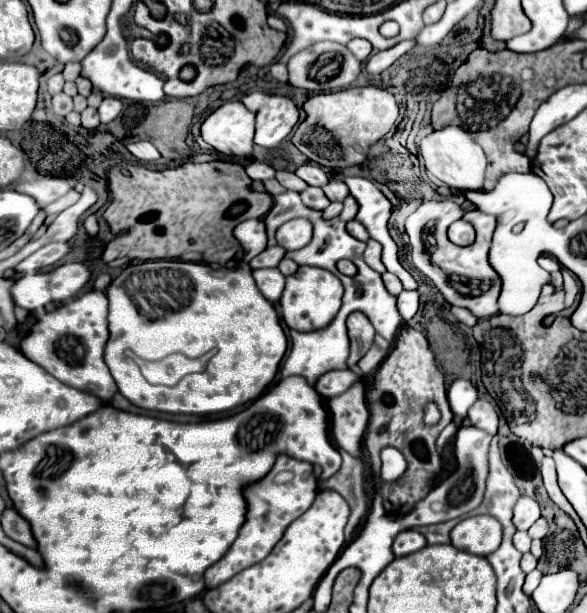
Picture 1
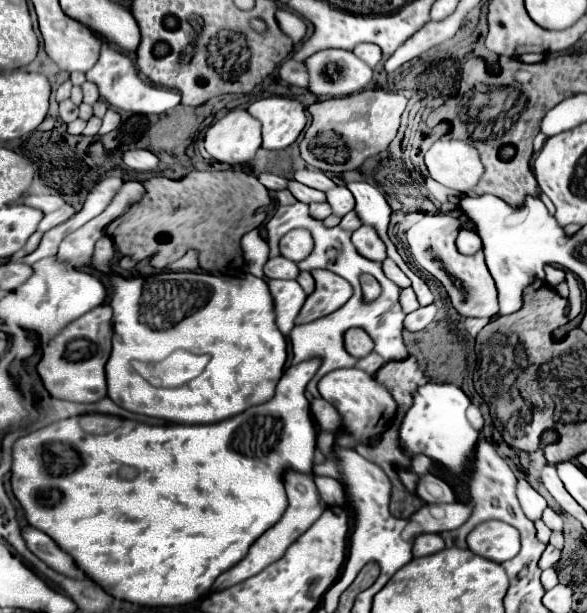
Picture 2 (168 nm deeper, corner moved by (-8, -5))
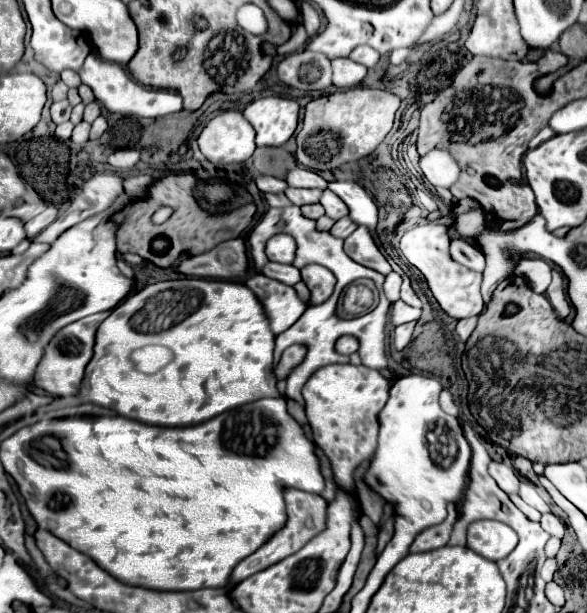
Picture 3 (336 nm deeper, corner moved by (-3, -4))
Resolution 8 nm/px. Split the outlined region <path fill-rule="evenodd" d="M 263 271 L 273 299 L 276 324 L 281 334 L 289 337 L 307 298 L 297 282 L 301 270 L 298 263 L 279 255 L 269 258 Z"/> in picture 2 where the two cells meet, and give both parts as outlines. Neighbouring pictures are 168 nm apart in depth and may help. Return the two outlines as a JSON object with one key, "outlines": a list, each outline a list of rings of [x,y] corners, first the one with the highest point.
{"outlines":[[[[283,256],[269,258],[264,266],[264,276],[267,279],[297,280],[300,273],[298,263]]],[[[267,279],[275,308],[275,321],[281,334],[289,337],[295,321],[304,307],[306,292],[297,280]]]]}

